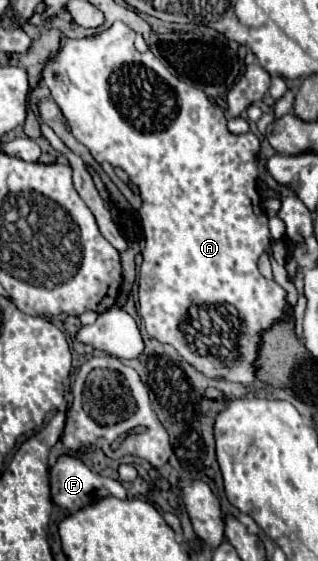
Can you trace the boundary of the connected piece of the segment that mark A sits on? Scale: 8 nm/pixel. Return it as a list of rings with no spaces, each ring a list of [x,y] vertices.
[[[112,23],[110,27],[102,27],[96,29],[92,35],[82,37],[82,39],[66,39],[64,47],[60,47],[58,51],[54,51],[48,57],[48,63],[42,67],[42,83],[50,89],[52,99],[58,103],[58,107],[62,109],[72,135],[84,143],[88,147],[88,151],[92,153],[92,157],[98,163],[112,163],[114,167],[124,169],[130,175],[130,181],[134,185],[138,185],[140,189],[140,197],[142,197],[142,207],[140,207],[140,219],[142,219],[142,227],[144,227],[144,237],[146,237],[146,247],[142,251],[144,255],[144,263],[140,265],[140,273],[138,273],[138,313],[144,319],[146,331],[148,335],[152,335],[154,339],[162,341],[162,343],[170,343],[174,345],[180,355],[194,365],[198,371],[202,371],[208,377],[224,377],[228,381],[236,381],[242,385],[252,385],[256,383],[256,367],[254,367],[254,359],[258,357],[258,347],[260,347],[260,333],[268,327],[272,327],[274,323],[278,323],[284,315],[284,307],[286,307],[286,293],[280,285],[276,285],[274,281],[262,277],[262,273],[258,271],[258,257],[264,253],[264,249],[272,243],[270,237],[270,229],[268,229],[268,219],[260,207],[260,195],[256,191],[256,177],[258,177],[258,155],[260,155],[260,141],[256,135],[252,133],[244,133],[244,135],[232,135],[226,127],[226,115],[224,111],[206,97],[206,93],[202,89],[198,89],[196,85],[184,83],[178,77],[174,77],[160,59],[156,59],[156,55],[152,55],[150,51],[146,53],[138,53],[134,47],[134,37],[136,33],[124,25],[124,23]]]

